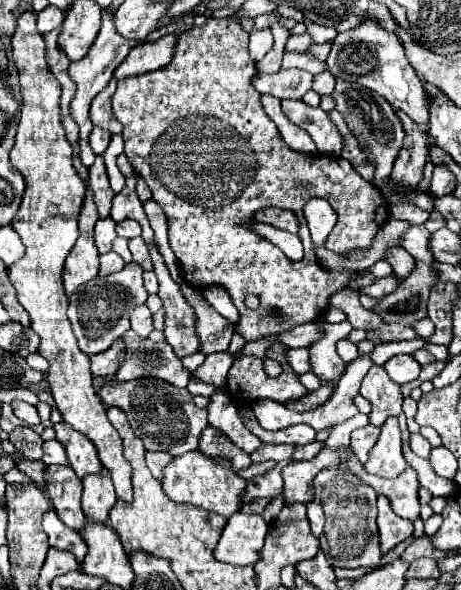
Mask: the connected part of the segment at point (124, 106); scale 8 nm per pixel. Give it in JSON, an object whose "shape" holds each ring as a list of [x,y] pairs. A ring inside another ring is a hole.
{"shape":[[[208,18],[204,26],[196,26],[196,28],[190,28],[184,32],[184,36],[178,38],[178,46],[176,46],[176,54],[172,58],[172,62],[162,68],[162,70],[156,70],[156,72],[146,72],[146,74],[140,74],[140,76],[132,76],[132,78],[124,78],[124,80],[118,80],[118,88],[112,96],[112,112],[116,116],[116,120],[120,124],[124,124],[124,154],[128,156],[130,164],[134,166],[134,170],[146,180],[146,184],[150,186],[152,190],[152,198],[162,206],[166,218],[168,218],[168,240],[170,240],[170,248],[172,252],[176,254],[176,258],[180,260],[182,264],[182,272],[184,272],[184,280],[196,288],[202,288],[202,286],[212,286],[212,284],[218,284],[218,286],[224,286],[232,298],[232,302],[236,304],[236,308],[240,310],[240,322],[236,324],[236,332],[240,332],[246,340],[258,340],[258,338],[264,338],[264,336],[270,336],[270,334],[278,334],[282,330],[290,330],[298,324],[306,324],[306,322],[312,322],[318,318],[318,314],[328,306],[328,300],[334,292],[338,292],[340,288],[346,286],[348,278],[352,272],[328,272],[324,270],[322,266],[318,266],[318,258],[314,254],[314,242],[310,238],[310,232],[308,232],[308,224],[306,224],[306,218],[304,218],[304,204],[310,200],[310,198],[324,198],[330,202],[330,206],[338,212],[338,224],[336,228],[330,232],[330,236],[326,238],[324,246],[336,254],[348,254],[352,250],[362,250],[362,248],[368,248],[370,246],[370,240],[376,236],[378,228],[388,220],[388,206],[386,206],[386,200],[382,196],[382,192],[366,182],[354,168],[348,160],[344,158],[338,158],[338,156],[322,156],[322,154],[302,154],[302,152],[296,152],[296,150],[290,150],[286,146],[286,142],[282,140],[282,136],[278,134],[276,130],[276,124],[266,116],[264,108],[262,108],[262,102],[260,102],[260,94],[256,92],[256,88],[252,86],[252,78],[256,74],[256,62],[250,58],[248,54],[248,34],[242,30],[240,22],[234,20],[234,18]],[[262,208],[286,208],[286,210],[292,210],[298,220],[300,220],[300,238],[304,242],[304,260],[300,262],[292,262],[290,258],[284,256],[284,252],[274,246],[272,242],[266,242],[266,238],[258,236],[256,232],[248,230],[244,224],[244,216],[254,216],[258,210]],[[248,294],[256,294],[260,298],[260,306],[256,310],[248,308],[244,304],[244,298]],[[280,312],[284,314],[284,320],[280,322],[274,314]]]}

